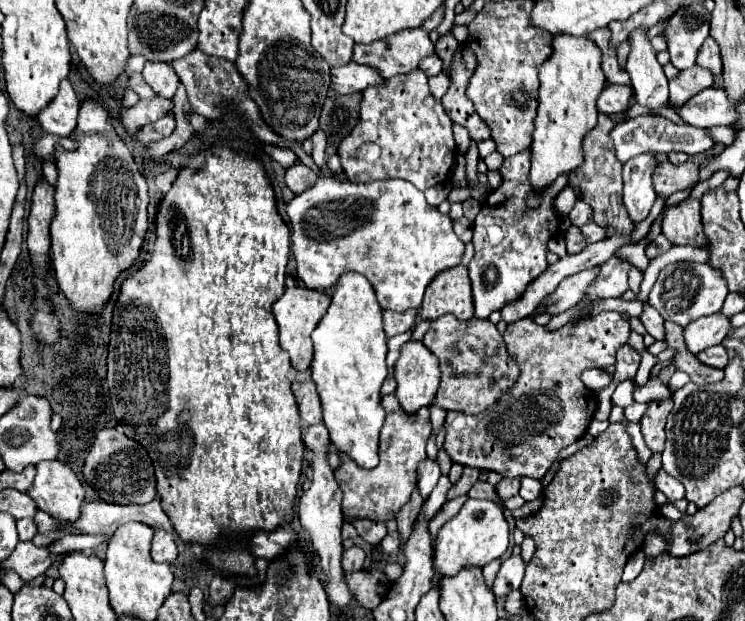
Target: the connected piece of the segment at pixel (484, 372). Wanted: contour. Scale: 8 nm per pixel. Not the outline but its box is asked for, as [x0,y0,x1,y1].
[422,315,520,415]

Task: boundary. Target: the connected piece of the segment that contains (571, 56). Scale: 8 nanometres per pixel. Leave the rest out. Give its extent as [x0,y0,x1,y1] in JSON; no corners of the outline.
[530,33,606,187]

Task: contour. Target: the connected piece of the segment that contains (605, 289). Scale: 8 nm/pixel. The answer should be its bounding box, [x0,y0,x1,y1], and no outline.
[584,257,632,299]

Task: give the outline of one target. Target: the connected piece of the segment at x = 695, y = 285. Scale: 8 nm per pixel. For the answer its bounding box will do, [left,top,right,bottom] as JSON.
[650,263,728,327]

